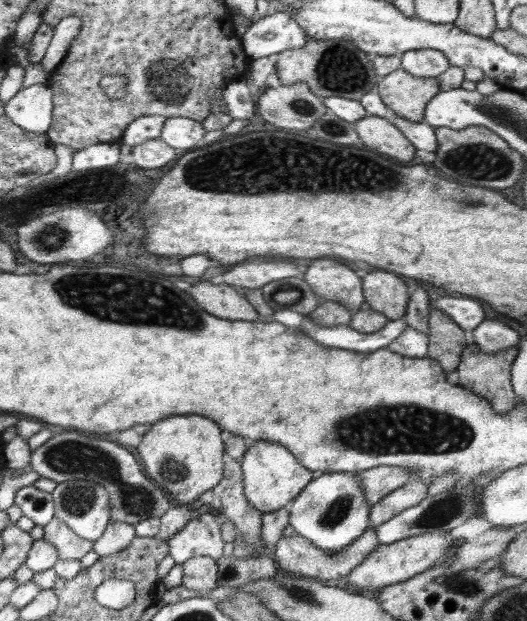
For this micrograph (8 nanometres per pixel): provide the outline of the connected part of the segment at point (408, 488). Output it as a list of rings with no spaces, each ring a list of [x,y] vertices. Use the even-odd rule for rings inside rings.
[[[412,478],[403,486],[385,495],[379,502],[370,506],[370,523],[372,527],[386,523],[390,518],[405,509],[418,505],[428,495],[428,485],[420,479]]]

